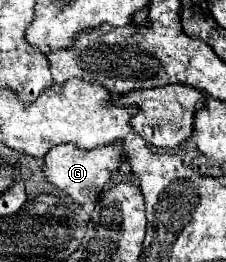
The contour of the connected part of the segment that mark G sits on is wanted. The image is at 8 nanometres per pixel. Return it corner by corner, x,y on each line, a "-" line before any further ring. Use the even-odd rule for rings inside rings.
114,140
110,144
98,146
92,150
76,148
74,144
62,144
62,146
52,148
52,152
48,152
46,164
44,164
44,174
56,190
62,190
64,194
68,194
76,204
90,206
92,202
96,202
96,198
104,190
104,184
110,180
112,172
116,172
120,168
124,156
126,156
126,152
122,146
122,140

